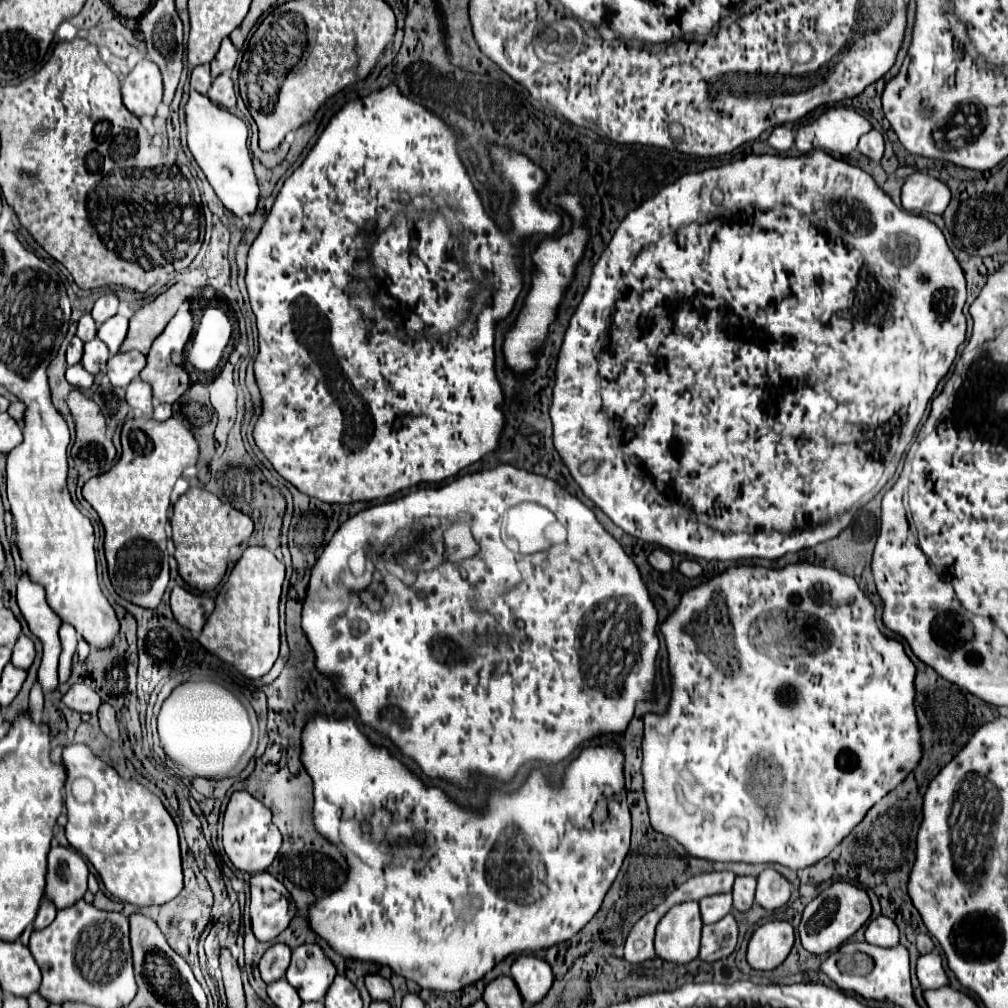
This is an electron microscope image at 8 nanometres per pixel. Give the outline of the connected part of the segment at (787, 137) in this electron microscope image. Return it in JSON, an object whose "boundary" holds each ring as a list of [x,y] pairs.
{"boundary":[[[777,126],[771,136],[767,138],[769,146],[779,150],[779,152],[787,152],[793,146],[793,132],[789,126]]]}

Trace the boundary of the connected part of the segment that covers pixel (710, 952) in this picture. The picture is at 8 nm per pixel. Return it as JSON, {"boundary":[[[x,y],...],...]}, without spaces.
{"boundary":[[[727,914],[719,922],[703,926],[699,958],[705,962],[727,958],[737,948],[737,940],[739,940],[739,924],[733,914]]]}

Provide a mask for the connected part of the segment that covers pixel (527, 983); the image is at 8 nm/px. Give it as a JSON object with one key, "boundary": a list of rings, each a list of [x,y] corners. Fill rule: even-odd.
{"boundary":[[[521,954],[513,966],[511,966],[511,976],[521,992],[521,996],[529,1002],[535,1004],[537,1000],[541,1000],[553,982],[553,972],[551,966],[535,954]]]}

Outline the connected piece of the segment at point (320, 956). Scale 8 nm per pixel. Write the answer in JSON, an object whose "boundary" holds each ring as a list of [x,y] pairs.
{"boundary":[[[301,944],[293,950],[287,968],[287,982],[297,990],[303,1002],[321,1002],[337,970],[319,944]]]}

